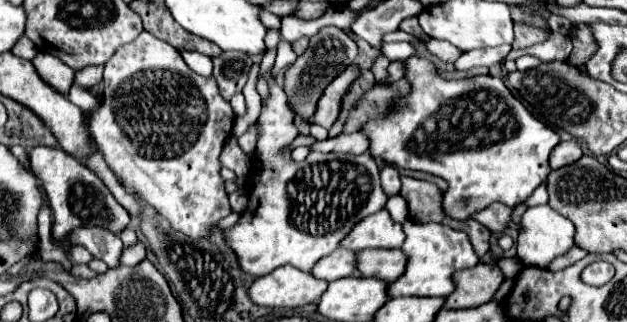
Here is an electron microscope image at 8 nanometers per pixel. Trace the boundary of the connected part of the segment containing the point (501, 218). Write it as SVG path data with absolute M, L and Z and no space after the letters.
M493 203L493 205L485 207L479 213L473 213L471 219L479 221L481 225L485 225L489 231L501 233L507 227L507 223L511 221L511 207L501 205L501 203Z

